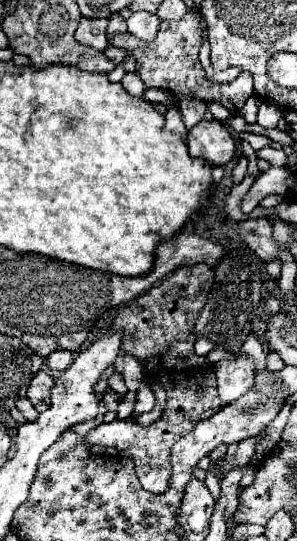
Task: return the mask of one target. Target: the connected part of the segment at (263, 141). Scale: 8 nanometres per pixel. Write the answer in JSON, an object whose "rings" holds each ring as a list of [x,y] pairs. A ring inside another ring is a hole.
{"rings":[[[241,133],[240,139],[247,141],[255,151],[268,146],[272,140],[266,136],[257,135],[253,133]]]}

